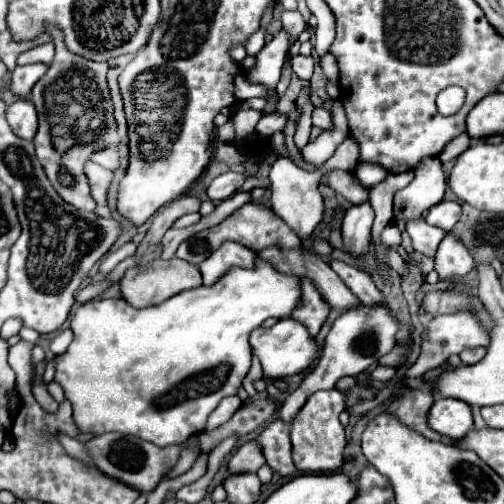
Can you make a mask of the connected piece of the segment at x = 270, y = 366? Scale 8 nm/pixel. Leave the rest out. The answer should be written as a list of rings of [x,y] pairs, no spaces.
[[[291,318],[279,320],[271,328],[257,328],[255,334],[249,338],[249,342],[251,342],[251,348],[255,350],[255,354],[261,360],[265,378],[269,378],[269,380],[295,376],[295,374],[309,370],[323,352],[323,346],[307,332],[307,328],[301,322],[291,320]]]

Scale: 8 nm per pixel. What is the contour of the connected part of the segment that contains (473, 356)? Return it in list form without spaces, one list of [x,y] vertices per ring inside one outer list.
[[[469,348],[469,350],[463,350],[459,354],[459,358],[461,358],[463,364],[475,364],[485,356],[485,352],[487,352],[485,348]]]

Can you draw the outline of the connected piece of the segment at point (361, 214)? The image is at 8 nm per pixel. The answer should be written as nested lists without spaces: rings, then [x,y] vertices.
[[[369,202],[351,206],[345,212],[341,224],[341,236],[343,236],[343,248],[349,254],[365,256],[369,252],[371,224],[373,224],[373,208],[369,206]]]

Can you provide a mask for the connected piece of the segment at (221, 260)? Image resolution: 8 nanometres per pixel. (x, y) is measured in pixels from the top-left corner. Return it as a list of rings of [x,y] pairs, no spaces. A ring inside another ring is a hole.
[[[223,242],[207,260],[203,260],[199,264],[199,270],[203,274],[203,284],[211,286],[231,266],[251,266],[253,254],[255,252],[247,250],[245,246],[241,246],[237,242]]]

